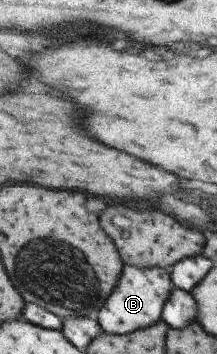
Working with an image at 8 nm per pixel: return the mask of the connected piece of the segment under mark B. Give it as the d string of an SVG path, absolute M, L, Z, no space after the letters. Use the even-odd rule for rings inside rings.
M123 265L115 288L109 292L103 308L99 308L93 318L96 319L102 332L107 334L123 335L139 328L147 328L155 324L155 320L160 320L161 306L172 288L166 269Z

